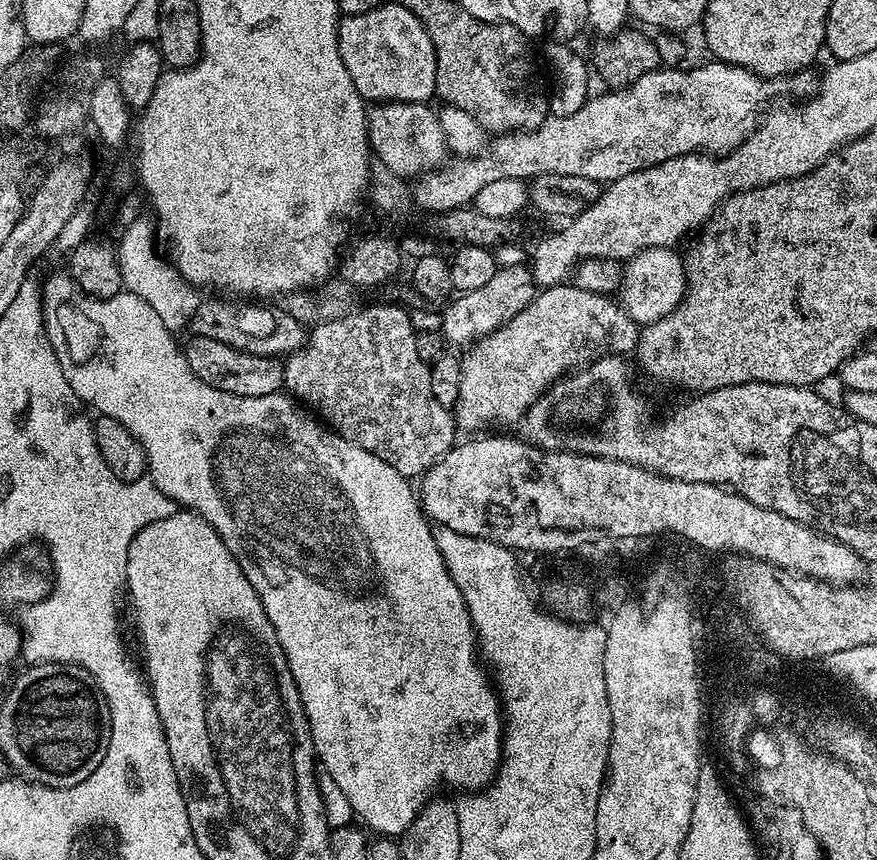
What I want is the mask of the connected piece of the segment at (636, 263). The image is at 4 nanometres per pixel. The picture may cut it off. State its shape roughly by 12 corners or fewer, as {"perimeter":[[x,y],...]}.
{"perimeter":[[643,248],[623,265],[618,303],[637,326],[684,301],[684,262]]}

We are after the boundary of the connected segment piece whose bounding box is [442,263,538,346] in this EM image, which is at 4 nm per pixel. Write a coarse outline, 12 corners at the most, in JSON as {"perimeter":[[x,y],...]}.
{"perimeter":[[527,263],[497,267],[444,312],[449,345],[471,346],[538,291]]}

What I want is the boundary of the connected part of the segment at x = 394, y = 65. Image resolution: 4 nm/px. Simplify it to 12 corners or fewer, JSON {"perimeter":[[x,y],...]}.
{"perimeter":[[406,6],[345,15],[342,62],[365,101],[436,96],[434,42]]}

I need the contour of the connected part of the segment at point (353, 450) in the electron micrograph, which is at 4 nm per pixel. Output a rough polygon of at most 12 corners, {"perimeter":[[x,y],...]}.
{"perimeter":[[43,281],[81,402],[210,522],[317,761],[400,838],[502,701],[409,477]]}

